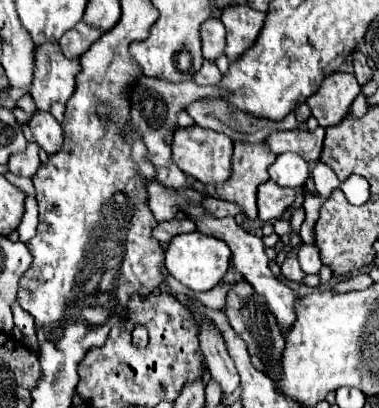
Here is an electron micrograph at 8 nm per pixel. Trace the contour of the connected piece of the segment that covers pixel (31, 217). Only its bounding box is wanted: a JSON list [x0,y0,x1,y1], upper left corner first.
[18,196,39,242]

